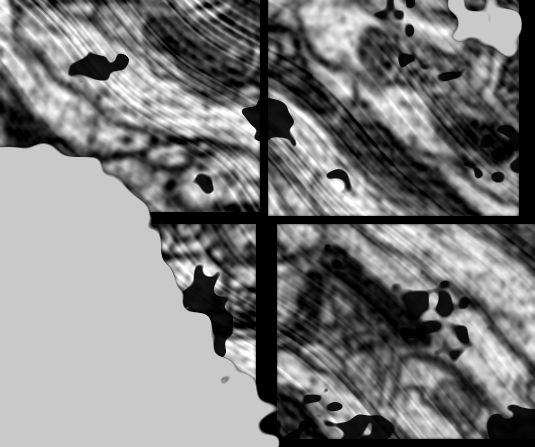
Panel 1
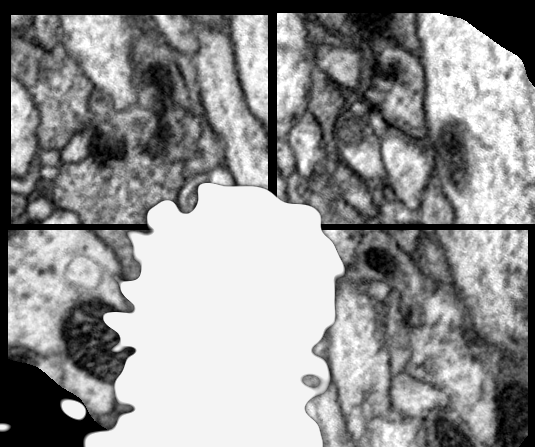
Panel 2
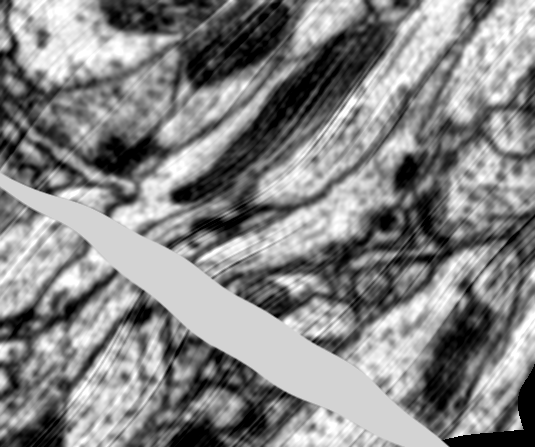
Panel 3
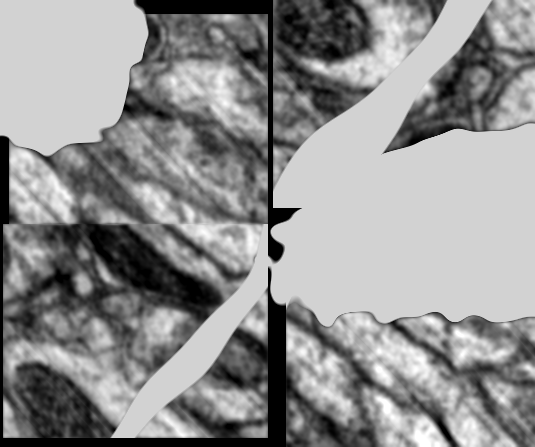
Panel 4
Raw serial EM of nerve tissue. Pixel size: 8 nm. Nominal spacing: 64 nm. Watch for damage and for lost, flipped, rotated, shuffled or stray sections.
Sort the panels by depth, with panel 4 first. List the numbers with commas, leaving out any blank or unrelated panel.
4, 1, 3, 2

